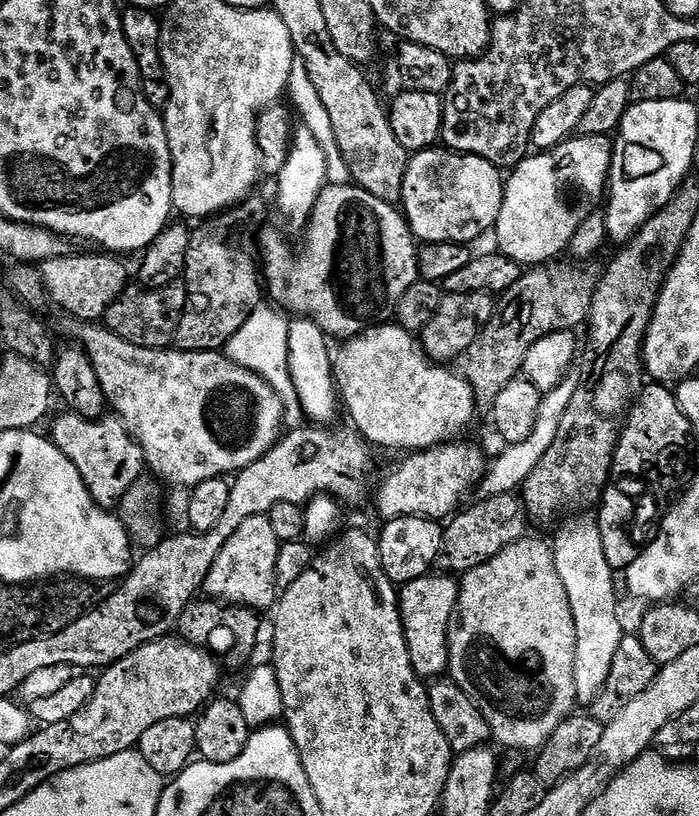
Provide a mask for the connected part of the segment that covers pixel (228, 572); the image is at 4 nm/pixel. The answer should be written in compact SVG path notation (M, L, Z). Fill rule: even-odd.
M265 515L249 516L239 521L240 529L224 544L224 549L211 561L208 576L202 581L209 597L229 605L243 605L248 609L271 609L278 599L275 562L281 540L274 534Z

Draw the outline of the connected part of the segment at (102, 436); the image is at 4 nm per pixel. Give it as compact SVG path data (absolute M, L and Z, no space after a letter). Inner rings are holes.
M64 412L58 416L61 422L76 420L80 424L78 432L64 434L64 440L60 438L60 430L54 422L50 426L50 438L54 444L75 464L75 468L82 474L84 485L88 493L104 511L113 511L118 504L120 490L120 476L122 469L130 460L130 446L132 440L127 427L116 418L89 419L73 412Z

